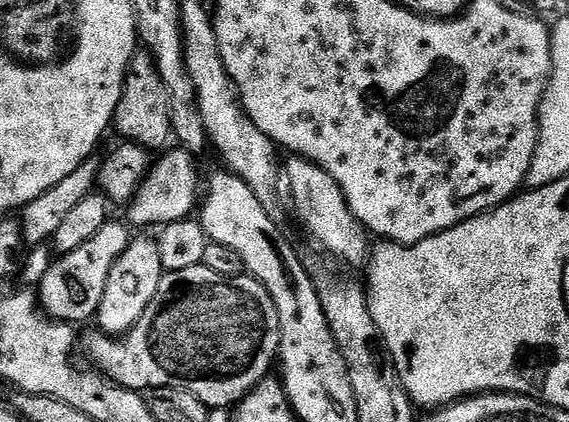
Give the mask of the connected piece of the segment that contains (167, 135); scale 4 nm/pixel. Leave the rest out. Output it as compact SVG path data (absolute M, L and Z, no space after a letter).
M143 49L137 50L128 66L122 97L118 101L116 110L114 131L121 135L119 137L121 140L147 147L152 153L167 148L173 138L172 99L168 96L162 77L156 72L156 63L152 56Z

